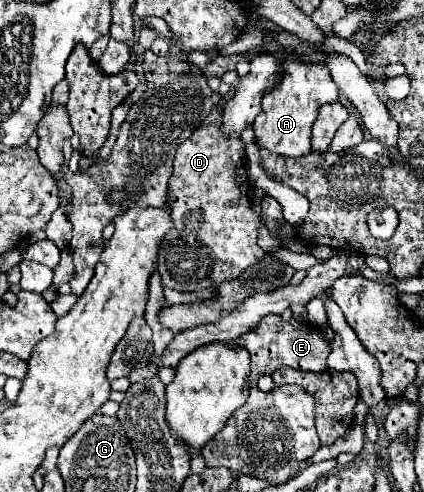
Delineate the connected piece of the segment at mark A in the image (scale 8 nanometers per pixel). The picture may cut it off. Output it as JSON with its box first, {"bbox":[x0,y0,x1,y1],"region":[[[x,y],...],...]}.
{"bbox":[253,62,337,158],"region":[[[283,62],[287,66],[287,74],[283,82],[265,94],[261,104],[261,114],[253,122],[255,142],[269,152],[299,158],[311,152],[311,126],[317,118],[319,106],[337,102],[337,86],[331,80],[329,68],[323,64],[307,64],[307,62]]]}

